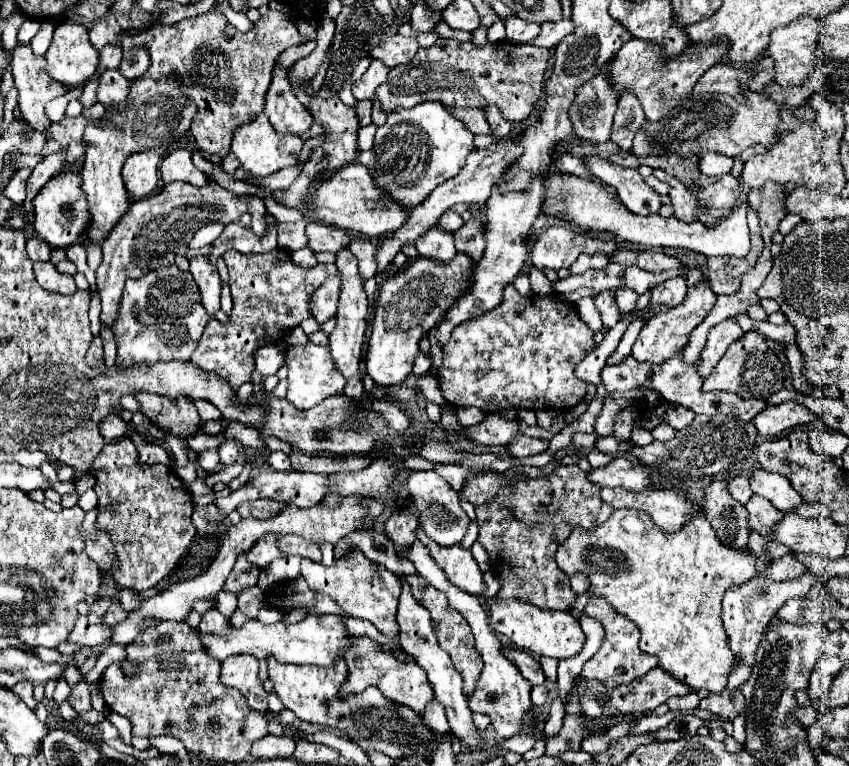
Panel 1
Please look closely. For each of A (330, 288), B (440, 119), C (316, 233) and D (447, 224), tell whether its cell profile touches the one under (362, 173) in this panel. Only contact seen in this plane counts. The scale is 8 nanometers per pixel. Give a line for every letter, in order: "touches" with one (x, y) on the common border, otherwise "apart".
A: apart
B: touches (383, 187)
C: touches (325, 224)
D: apart

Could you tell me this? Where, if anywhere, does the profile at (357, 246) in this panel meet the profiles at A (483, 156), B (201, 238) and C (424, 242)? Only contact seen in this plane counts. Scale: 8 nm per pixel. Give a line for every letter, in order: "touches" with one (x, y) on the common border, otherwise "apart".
A: touches (376, 259)
B: apart
C: apart

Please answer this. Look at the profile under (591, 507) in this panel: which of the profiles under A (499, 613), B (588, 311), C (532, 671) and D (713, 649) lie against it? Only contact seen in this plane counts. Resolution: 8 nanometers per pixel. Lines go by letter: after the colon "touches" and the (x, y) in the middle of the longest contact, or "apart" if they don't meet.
A: touches (532, 603)
B: apart
C: apart
D: touches (568, 536)

